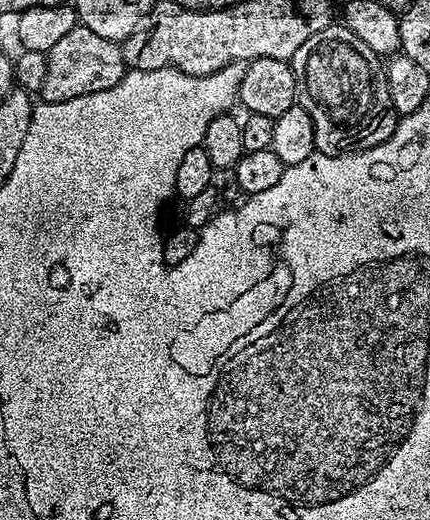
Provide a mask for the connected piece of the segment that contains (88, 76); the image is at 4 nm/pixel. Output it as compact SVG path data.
M81 24L52 46L46 58L46 78L39 95L50 104L108 90L116 86L128 71L123 47L117 41L99 37L94 30Z

